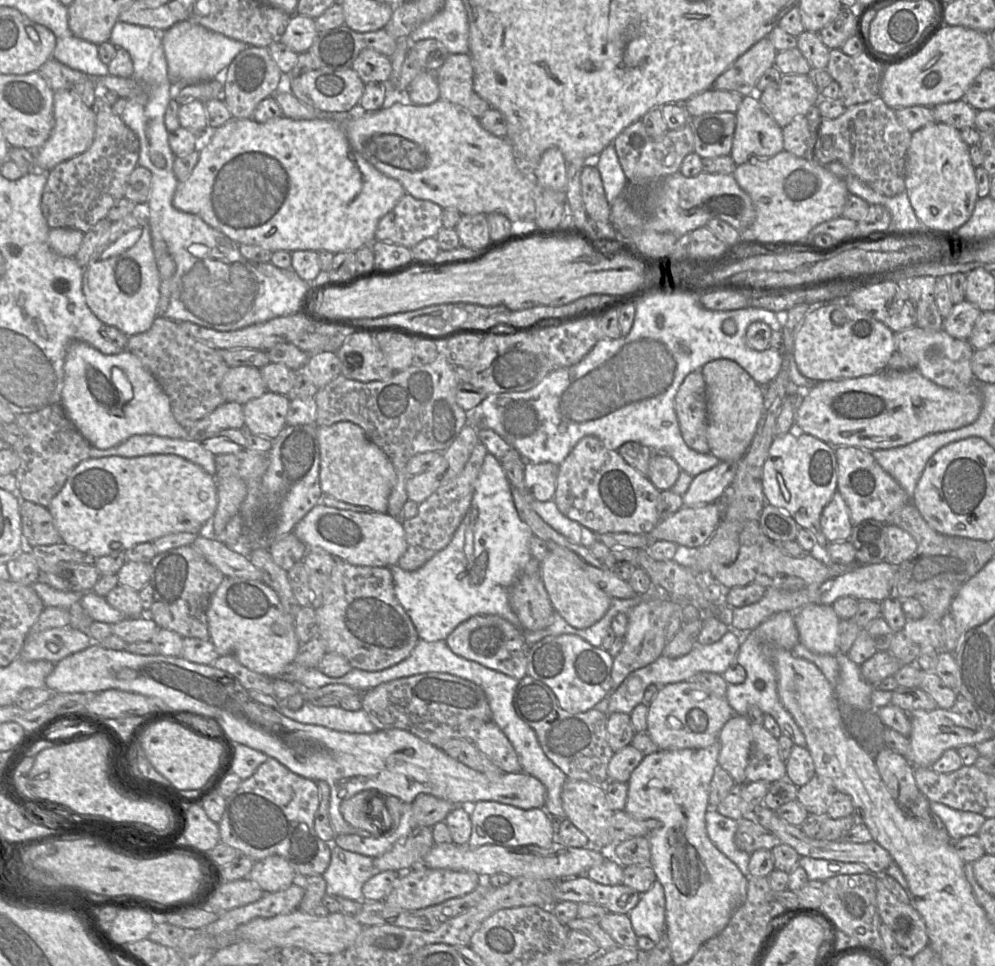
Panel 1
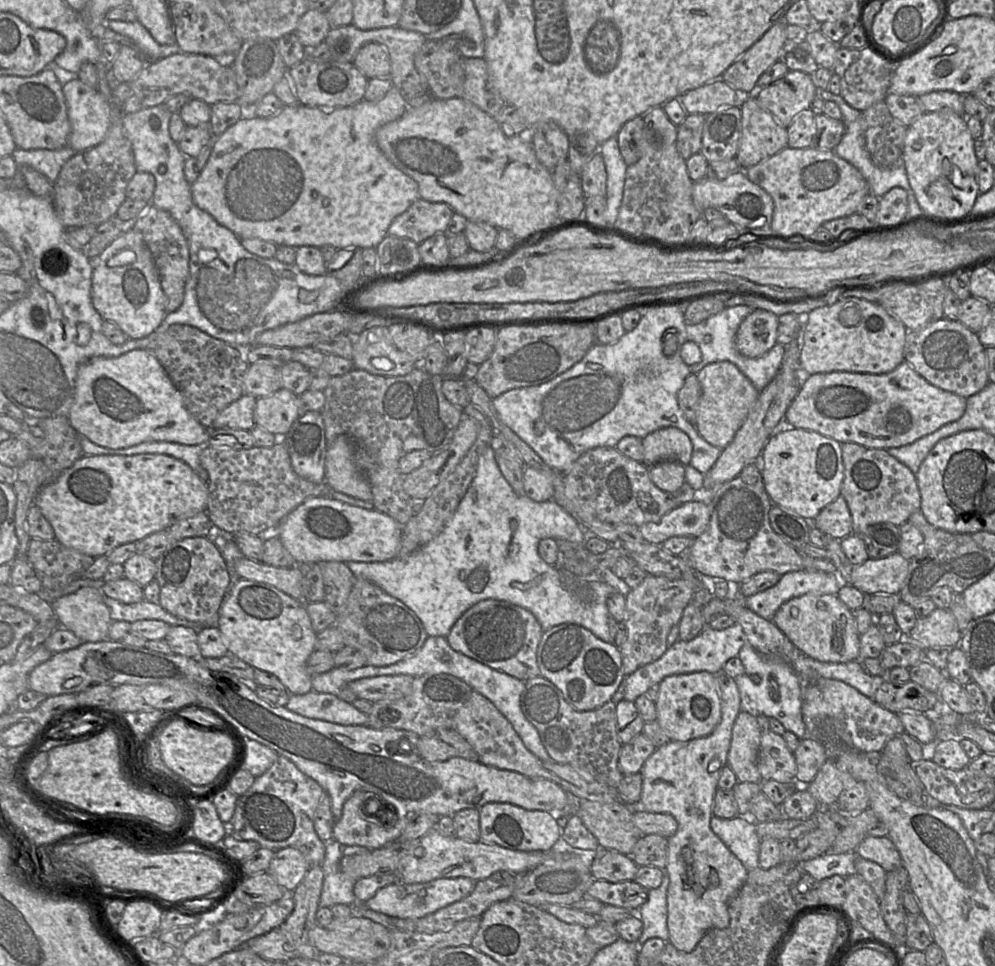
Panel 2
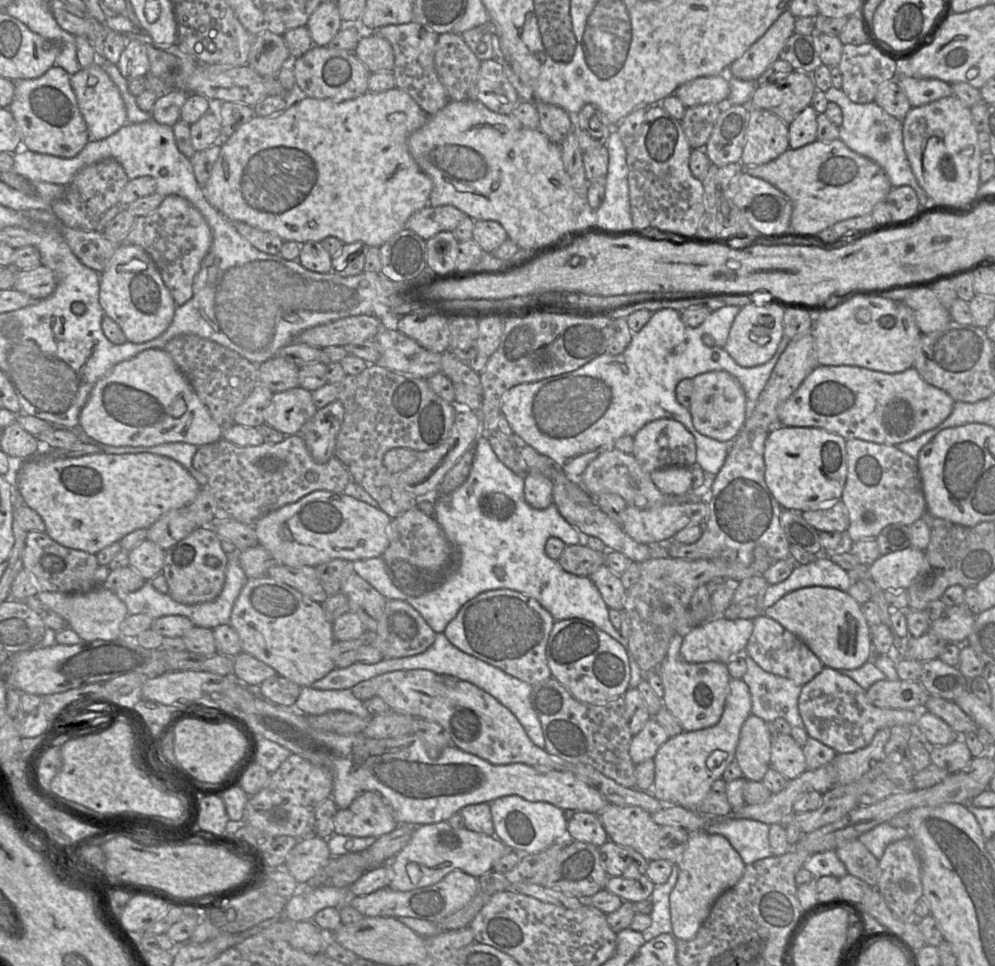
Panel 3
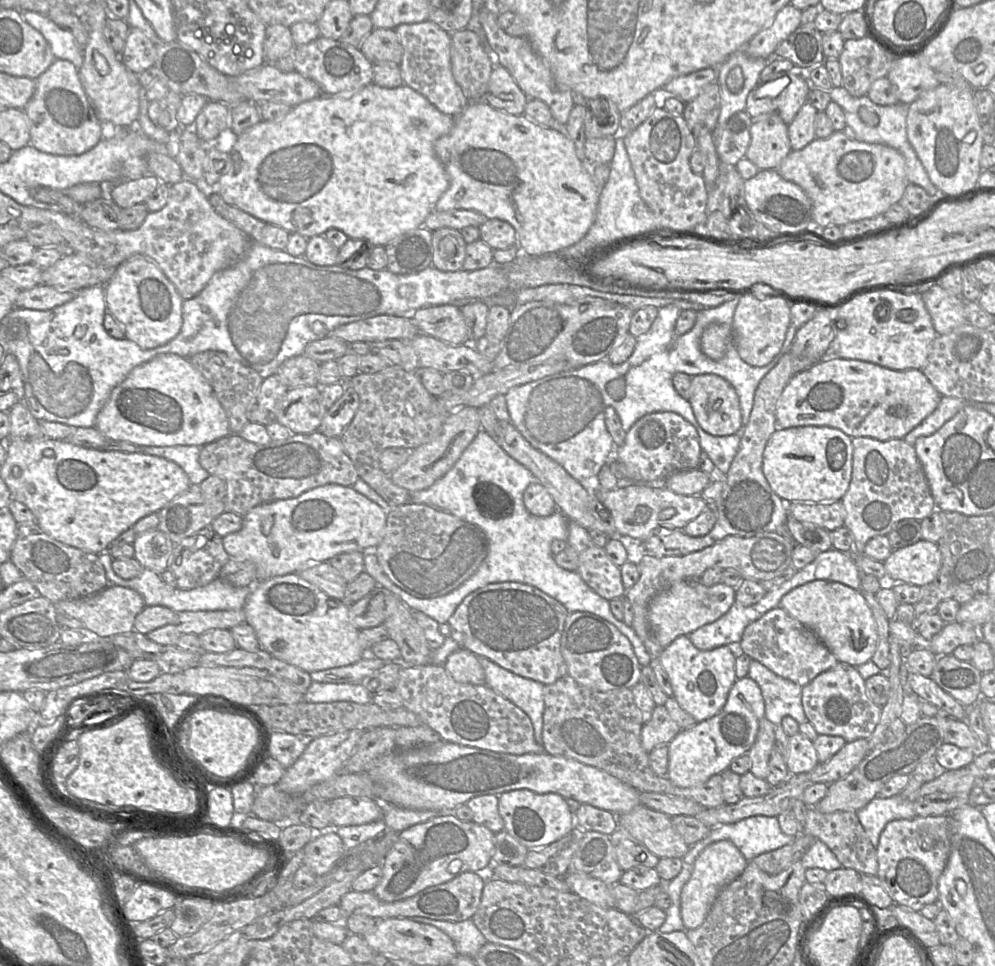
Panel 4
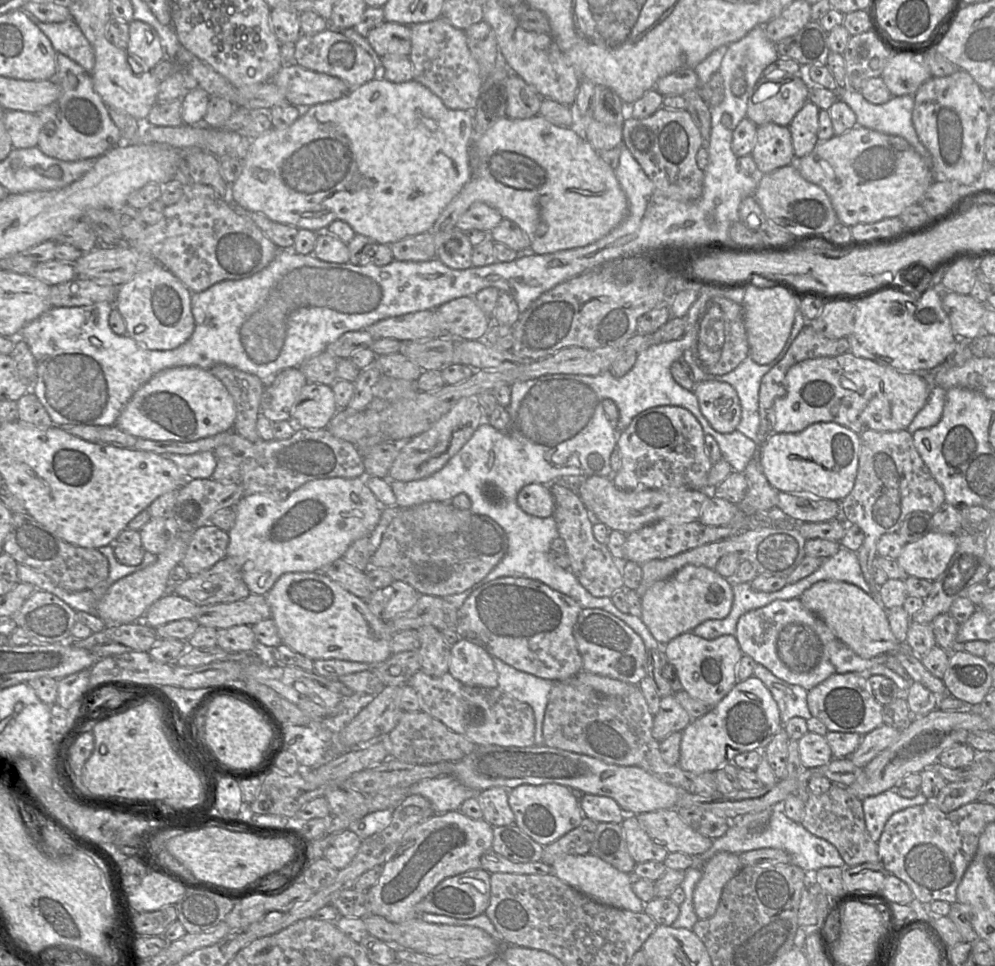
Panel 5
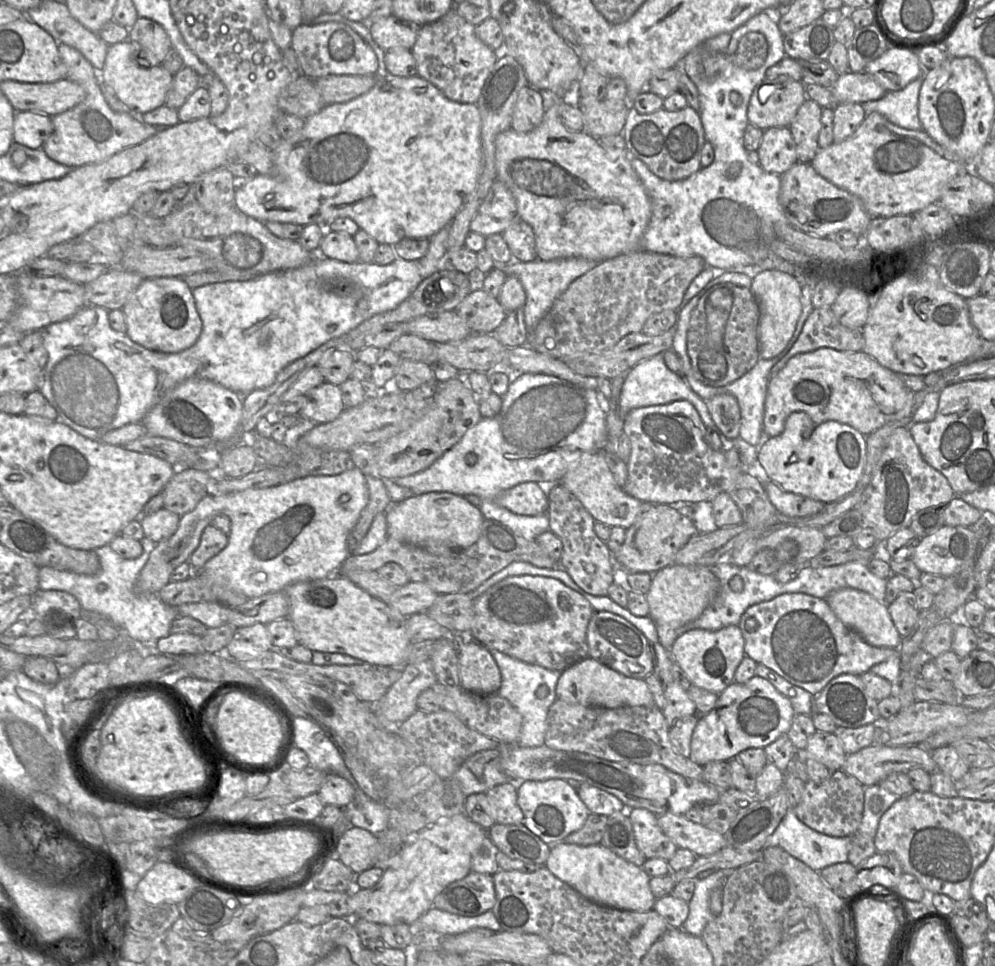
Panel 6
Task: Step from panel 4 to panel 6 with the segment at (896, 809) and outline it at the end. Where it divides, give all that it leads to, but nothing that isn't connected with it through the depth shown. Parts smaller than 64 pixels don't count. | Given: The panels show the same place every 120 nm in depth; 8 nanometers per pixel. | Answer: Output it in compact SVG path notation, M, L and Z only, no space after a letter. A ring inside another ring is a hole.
M880 783L865 787L863 817L859 832L874 838L884 813L902 796L881 787Z

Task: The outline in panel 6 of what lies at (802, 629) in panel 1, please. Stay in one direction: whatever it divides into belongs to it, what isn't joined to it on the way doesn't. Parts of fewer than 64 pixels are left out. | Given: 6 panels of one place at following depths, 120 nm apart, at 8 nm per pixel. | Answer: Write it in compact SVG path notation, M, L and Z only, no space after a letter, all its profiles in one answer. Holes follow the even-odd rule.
M853 588L836 590L825 599L838 619L846 626L858 632L871 646L899 648L902 637L889 615L888 604L885 602L879 602L869 593Z

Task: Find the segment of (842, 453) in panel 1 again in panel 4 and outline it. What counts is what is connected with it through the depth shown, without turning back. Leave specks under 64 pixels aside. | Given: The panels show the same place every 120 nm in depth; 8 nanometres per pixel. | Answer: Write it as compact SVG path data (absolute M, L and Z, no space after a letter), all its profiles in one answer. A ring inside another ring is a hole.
M870 437L852 438L852 477L841 499L845 507L844 525L854 535L852 557L864 555L866 543L875 536L887 535L904 519L921 521L936 510L931 490L915 448L904 439L879 441Z

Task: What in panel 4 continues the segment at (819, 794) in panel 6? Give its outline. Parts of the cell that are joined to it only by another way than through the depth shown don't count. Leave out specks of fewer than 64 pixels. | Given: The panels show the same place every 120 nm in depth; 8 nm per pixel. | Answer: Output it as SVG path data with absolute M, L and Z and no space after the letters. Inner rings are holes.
M810 807L802 831L825 843L844 868L853 869L859 874L878 874L876 848L870 842L855 811L821 813Z

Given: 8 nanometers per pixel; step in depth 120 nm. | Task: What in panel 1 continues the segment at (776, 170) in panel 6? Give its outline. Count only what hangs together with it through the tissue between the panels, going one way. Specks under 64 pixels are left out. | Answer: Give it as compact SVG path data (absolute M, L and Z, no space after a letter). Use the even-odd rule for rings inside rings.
M758 95L744 96L736 115L736 128L730 156L741 165L751 158L770 158L784 150L782 129L758 100Z

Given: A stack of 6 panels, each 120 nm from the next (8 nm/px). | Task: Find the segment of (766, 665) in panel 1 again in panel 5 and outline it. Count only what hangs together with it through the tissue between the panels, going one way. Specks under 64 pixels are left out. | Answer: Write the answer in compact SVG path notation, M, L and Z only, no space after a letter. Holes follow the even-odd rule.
M755 663L753 676L760 679L771 692L778 705L783 728L793 717L801 717L807 721L812 717L807 704L807 690L777 678L759 663Z

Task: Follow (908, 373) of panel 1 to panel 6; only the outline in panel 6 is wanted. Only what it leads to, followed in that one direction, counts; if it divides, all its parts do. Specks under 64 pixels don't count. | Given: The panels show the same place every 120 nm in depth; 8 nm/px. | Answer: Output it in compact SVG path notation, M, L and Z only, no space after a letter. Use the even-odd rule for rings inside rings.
M819 348L795 355L782 370L769 379L764 404L763 431L768 437L776 437L783 432L785 421L791 413L805 412L815 425L836 421L851 426L867 437L890 422L910 419L914 411L914 393L906 387L897 373L881 366L864 352Z

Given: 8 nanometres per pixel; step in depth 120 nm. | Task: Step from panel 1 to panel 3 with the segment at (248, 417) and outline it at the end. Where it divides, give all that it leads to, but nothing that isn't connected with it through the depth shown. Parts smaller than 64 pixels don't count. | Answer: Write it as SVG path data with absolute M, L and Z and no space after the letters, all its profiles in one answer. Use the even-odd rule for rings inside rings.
M295 387L273 394L265 409L265 424L285 436L296 435L302 426L317 412L312 400L312 392Z

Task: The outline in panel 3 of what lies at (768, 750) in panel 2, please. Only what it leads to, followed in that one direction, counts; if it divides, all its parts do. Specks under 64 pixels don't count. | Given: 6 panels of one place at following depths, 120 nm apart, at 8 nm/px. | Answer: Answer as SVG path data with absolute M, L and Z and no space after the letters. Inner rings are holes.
M780 734L771 740L770 767L789 780L807 770L802 747L790 734Z

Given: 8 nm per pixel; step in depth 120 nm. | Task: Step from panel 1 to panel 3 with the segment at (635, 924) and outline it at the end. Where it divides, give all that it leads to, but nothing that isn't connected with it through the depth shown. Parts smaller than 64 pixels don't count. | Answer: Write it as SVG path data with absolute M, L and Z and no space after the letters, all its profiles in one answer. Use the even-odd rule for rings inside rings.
M673 864L671 875L668 880L655 888L650 896L653 909L649 914L652 920L651 926L642 933L645 942L659 936L660 934L672 934L670 916L670 893L677 883L679 868Z

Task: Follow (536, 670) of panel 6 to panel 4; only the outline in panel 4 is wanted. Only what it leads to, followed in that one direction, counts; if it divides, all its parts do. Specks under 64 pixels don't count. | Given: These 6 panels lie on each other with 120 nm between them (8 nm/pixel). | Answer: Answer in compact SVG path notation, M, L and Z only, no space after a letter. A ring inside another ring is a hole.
M479 656L485 671L485 685L522 709L530 718L535 740L543 745L544 685L506 670L489 659Z

